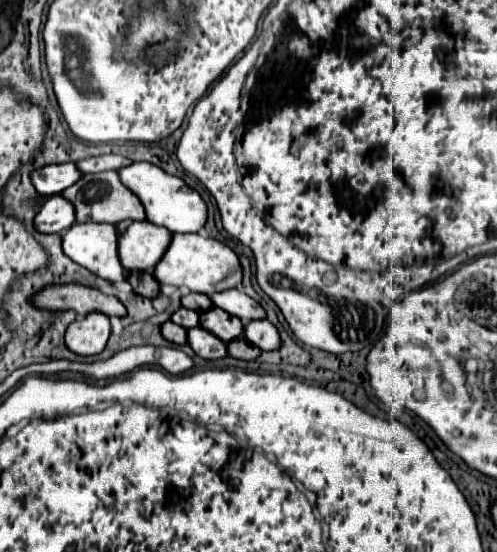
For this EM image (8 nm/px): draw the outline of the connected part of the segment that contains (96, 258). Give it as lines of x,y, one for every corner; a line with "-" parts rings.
75,223
61,237
63,253
89,269
91,273
107,279
125,279
125,269
117,257
117,229
105,223

